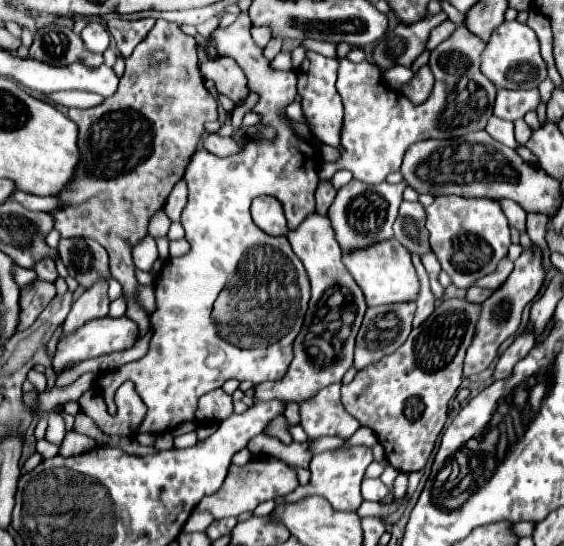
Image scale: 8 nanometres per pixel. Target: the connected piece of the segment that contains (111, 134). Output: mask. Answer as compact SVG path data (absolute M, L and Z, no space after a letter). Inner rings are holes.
M158 19L146 39L138 43L134 53L126 59L126 71L116 93L92 109L70 109L68 117L82 131L82 141L78 141L78 147L82 149L82 165L78 165L74 185L70 185L66 193L60 193L60 197L66 201L66 207L52 213L56 221L54 227L62 233L62 237L88 237L108 251L110 273L122 285L122 297L128 303L126 317L138 323L140 335L146 335L150 331L150 313L138 303L140 285L134 275L136 267L132 259L132 247L148 235L150 219L164 207L170 191L184 177L190 157L194 155L206 131L204 125L218 119L218 101L204 87L204 79L198 69L194 37L184 35L176 23ZM154 49L164 49L168 53L168 61L158 69L148 67L148 57Z

